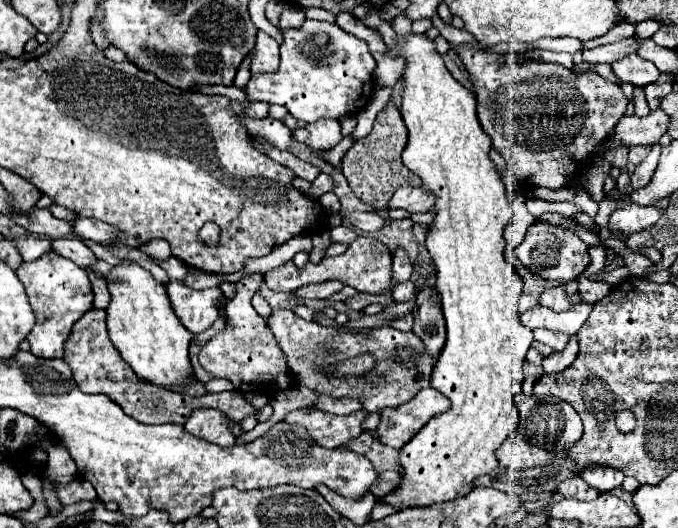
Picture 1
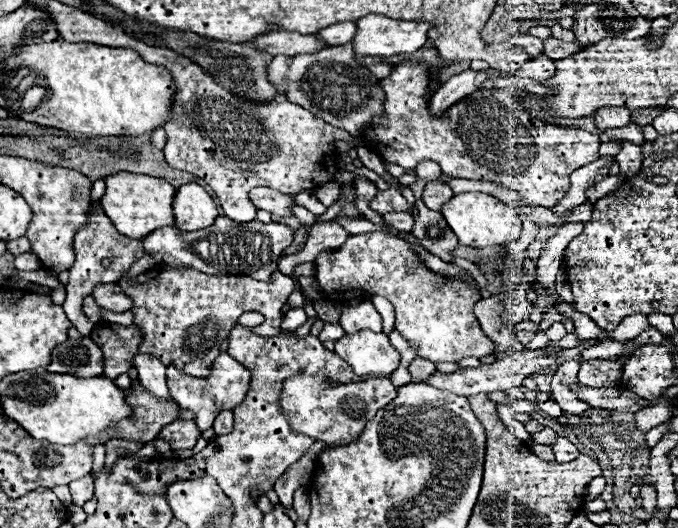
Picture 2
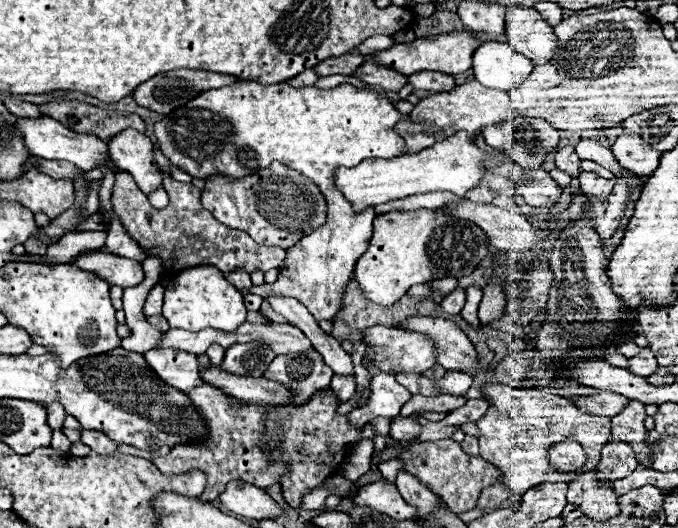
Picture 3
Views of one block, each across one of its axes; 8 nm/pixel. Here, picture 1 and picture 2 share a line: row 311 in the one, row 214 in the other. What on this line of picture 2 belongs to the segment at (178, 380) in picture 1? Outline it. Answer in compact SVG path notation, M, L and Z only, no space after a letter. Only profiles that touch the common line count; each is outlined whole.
M118 172L118 174L104 178L104 182L106 182L106 194L102 196L100 204L120 234L140 240L158 228L172 226L172 220L174 220L172 200L174 200L176 188L168 184L164 178L152 178L144 174L132 174L132 172Z

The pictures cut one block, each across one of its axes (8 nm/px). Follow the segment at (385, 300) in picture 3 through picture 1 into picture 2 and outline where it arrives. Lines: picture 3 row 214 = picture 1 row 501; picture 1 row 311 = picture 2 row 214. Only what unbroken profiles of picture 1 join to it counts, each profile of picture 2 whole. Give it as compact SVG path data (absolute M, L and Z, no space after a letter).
M464 192L448 200L444 208L440 210L452 228L452 232L458 236L460 244L472 246L472 248L486 248L492 244L510 244L520 238L522 222L512 206L504 204L502 200L484 194L484 192Z

